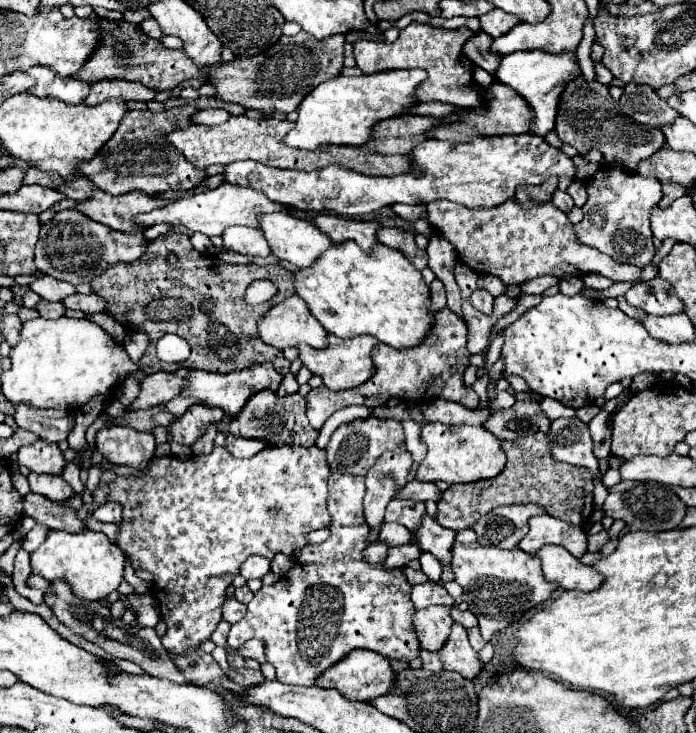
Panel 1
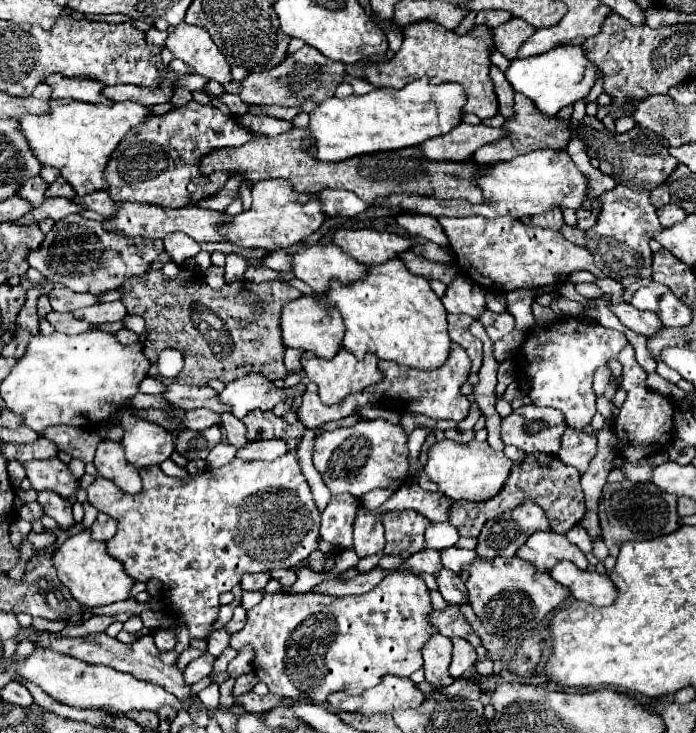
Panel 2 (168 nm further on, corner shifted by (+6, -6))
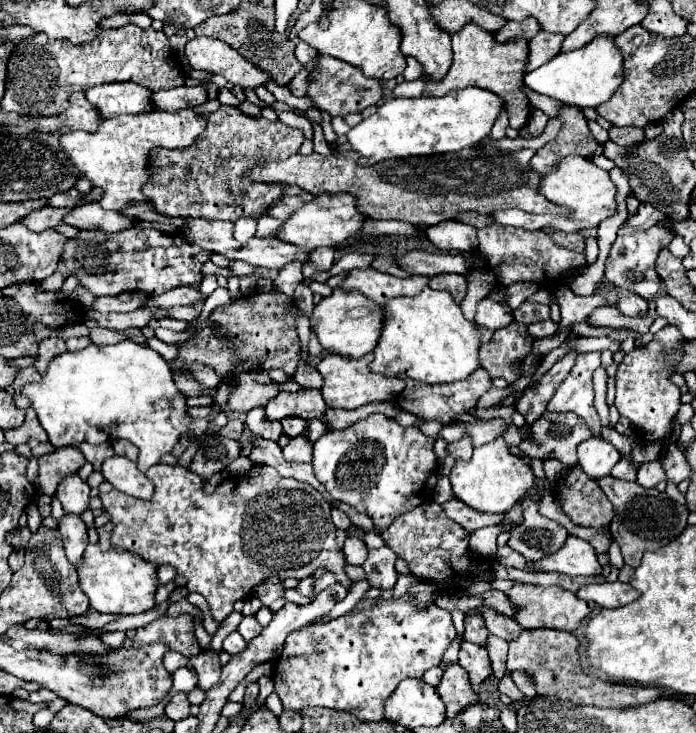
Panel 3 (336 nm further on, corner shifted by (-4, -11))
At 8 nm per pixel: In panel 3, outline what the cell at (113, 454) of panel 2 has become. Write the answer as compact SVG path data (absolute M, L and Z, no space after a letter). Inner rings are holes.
M113 456L103 462L103 476L113 484L123 494L149 500L153 496L153 484L147 480L147 476L137 468L135 462L123 458L123 456Z

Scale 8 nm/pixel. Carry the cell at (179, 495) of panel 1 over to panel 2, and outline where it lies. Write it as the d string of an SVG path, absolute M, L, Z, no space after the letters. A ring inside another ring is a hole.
M285 453L275 461L241 461L231 459L227 465L207 469L187 479L165 475L157 465L143 469L143 491L137 495L123 493L115 483L99 477L87 489L89 503L117 519L117 533L105 543L107 553L119 559L125 573L135 581L159 579L163 585L165 609L177 623L169 629L155 629L153 639L159 651L169 651L177 643L179 625L185 625L191 639L207 639L219 615L219 595L231 591L245 573L271 569L293 569L317 549L319 541L319 509L311 489L303 477L295 453Z

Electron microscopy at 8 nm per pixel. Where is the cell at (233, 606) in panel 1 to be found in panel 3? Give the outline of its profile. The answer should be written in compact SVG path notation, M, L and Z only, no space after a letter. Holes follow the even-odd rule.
M245 616L237 630L241 632L241 636L243 636L247 642L251 642L255 636L259 636L259 632L261 632L261 624L259 624L253 616Z

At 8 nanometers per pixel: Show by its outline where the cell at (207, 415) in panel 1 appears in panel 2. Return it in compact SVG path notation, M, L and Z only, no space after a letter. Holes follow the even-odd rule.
M211 425L203 431L181 429L175 437L175 449L187 459L207 459L209 451L221 441L219 425Z

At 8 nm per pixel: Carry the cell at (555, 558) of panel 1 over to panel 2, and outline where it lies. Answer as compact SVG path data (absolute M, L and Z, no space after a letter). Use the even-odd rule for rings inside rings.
M557 561L557 565L549 573L555 581L565 585L571 591L571 595L579 601L603 607L611 605L617 597L617 589L607 575L599 575L595 571L581 571L569 561Z

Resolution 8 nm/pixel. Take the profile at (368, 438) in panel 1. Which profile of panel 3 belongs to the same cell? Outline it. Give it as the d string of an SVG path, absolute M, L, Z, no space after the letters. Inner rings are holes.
M371 414L369 418L355 422L353 426L345 430L329 430L315 442L315 452L313 452L315 478L325 486L325 490L335 500L347 502L359 512L367 514L371 520L375 520L373 522L375 532L383 532L391 526L391 522L397 516L433 498L433 490L439 478L433 444L435 444L435 438L425 436L417 426L405 428L397 424L393 418L387 418L383 414Z

